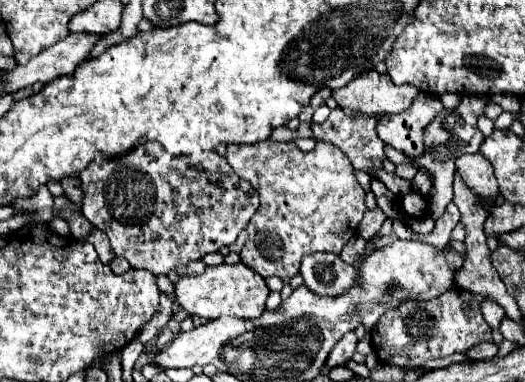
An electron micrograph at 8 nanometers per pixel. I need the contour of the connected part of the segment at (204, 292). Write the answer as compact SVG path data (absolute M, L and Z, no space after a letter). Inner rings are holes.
M243 262L231 266L207 266L203 274L197 276L181 276L179 282L175 282L175 300L177 304L189 314L189 316L201 316L215 320L223 314L237 316L237 318L257 318L265 310L269 288L265 280L247 268Z

